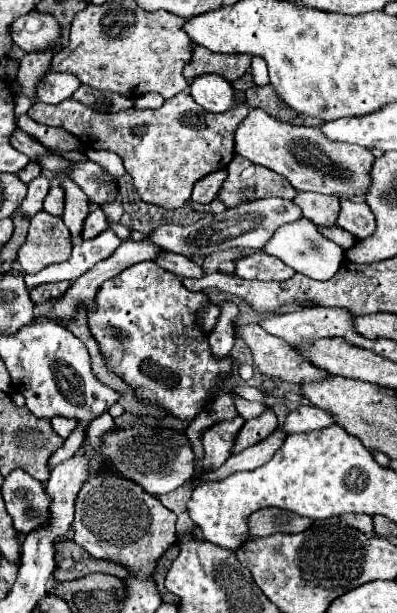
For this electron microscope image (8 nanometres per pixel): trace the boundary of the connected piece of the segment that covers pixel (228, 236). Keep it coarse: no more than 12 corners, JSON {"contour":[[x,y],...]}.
{"contour":[[293,201],[241,203],[193,225],[159,225],[145,239],[163,251],[209,257],[221,249],[261,249]]}

